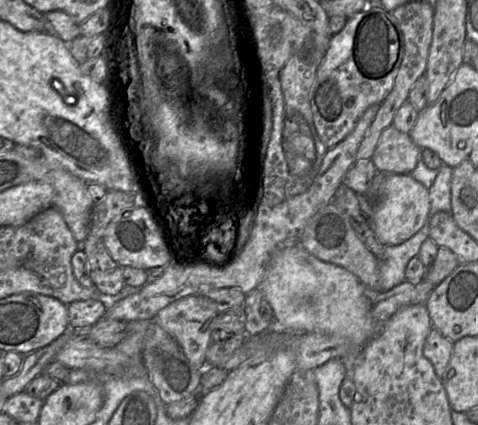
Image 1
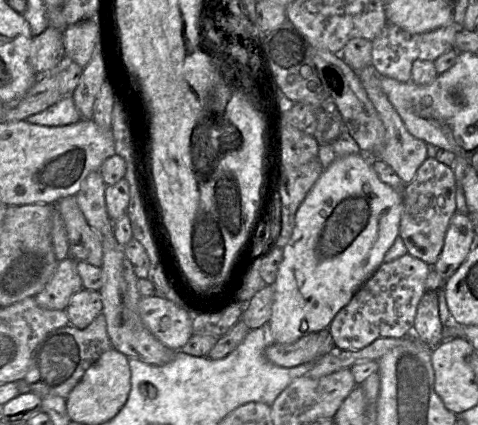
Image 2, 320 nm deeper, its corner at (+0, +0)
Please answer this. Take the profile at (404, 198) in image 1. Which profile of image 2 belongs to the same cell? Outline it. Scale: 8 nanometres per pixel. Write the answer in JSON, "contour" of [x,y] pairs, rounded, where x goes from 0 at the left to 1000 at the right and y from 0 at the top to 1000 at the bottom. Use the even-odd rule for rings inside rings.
{"contour":[[[774,362],[726,365],[703,374],[686,395],[682,395],[665,419],[653,445],[646,449],[617,508],[617,532],[607,565],[592,584],[592,612],[584,626],[575,666],[567,671],[573,682],[573,706],[569,736],[561,765],[565,788],[573,807],[605,809],[628,795],[686,774],[703,739],[724,720],[749,680],[780,647],[791,628],[801,621],[801,607],[808,593],[835,555],[835,532],[843,496],[841,454],[822,445],[795,424],[789,407],[778,393]]]}

